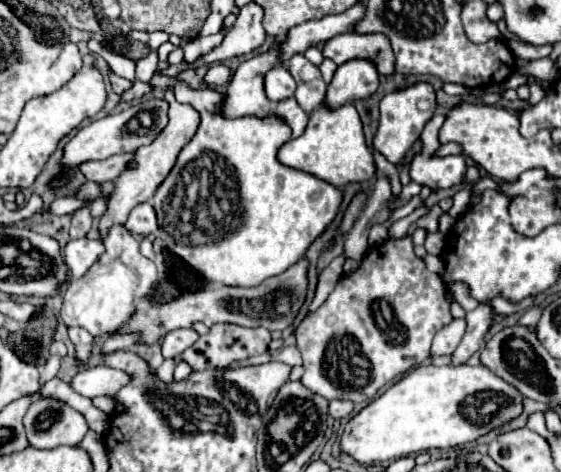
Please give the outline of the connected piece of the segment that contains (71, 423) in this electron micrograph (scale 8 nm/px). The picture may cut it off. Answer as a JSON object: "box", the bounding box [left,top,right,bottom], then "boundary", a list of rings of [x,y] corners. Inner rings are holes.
{"box":[24,398,88,450],"boundary":[[[40,398],[28,408],[24,428],[32,448],[48,450],[56,446],[76,446],[84,438],[88,424],[86,418],[68,404]]]}

